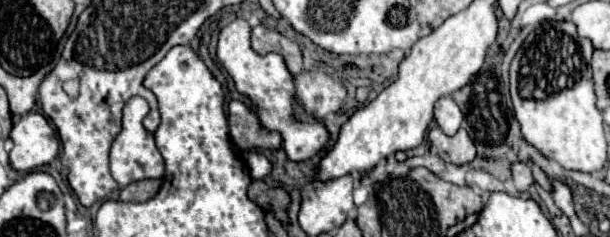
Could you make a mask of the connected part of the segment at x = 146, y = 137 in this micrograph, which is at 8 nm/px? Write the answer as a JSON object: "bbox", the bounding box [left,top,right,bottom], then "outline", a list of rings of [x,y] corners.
{"bbox":[110,96,164,186],"outline":[[[134,96],[126,102],[124,112],[122,112],[122,130],[114,138],[112,150],[110,150],[110,170],[112,170],[114,180],[120,186],[126,186],[126,184],[136,182],[136,180],[162,178],[164,176],[164,160],[162,160],[162,156],[154,144],[152,134],[146,132],[146,128],[142,126],[144,114],[148,114],[148,104],[144,98]]]}

